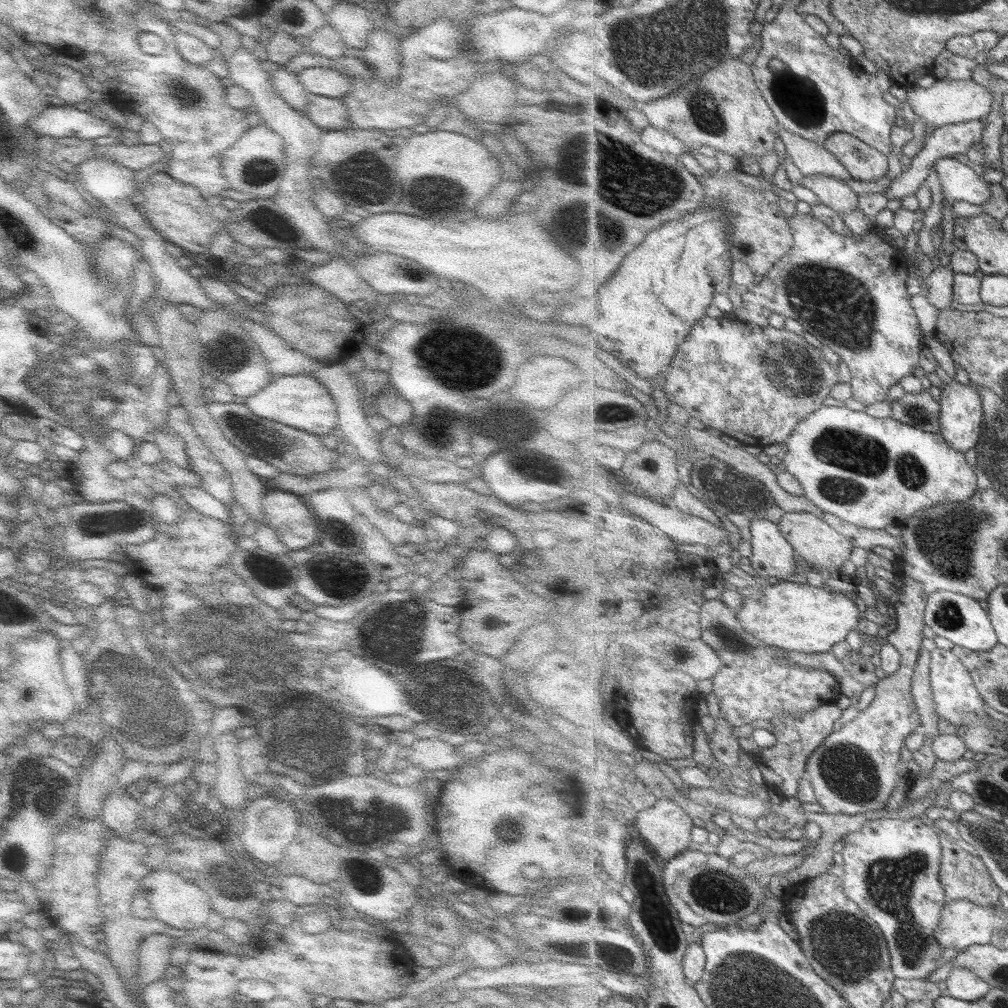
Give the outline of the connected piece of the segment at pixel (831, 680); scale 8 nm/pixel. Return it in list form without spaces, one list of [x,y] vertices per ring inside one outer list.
[[[708,599],[701,610],[703,638],[712,646],[724,662],[722,674],[713,679],[713,692],[721,705],[721,713],[734,726],[746,726],[756,720],[773,722],[778,717],[802,715],[824,704],[836,704],[842,696],[840,682],[821,667],[782,664],[774,656],[785,657],[783,650],[764,645],[752,633],[748,633],[737,620],[736,611],[722,600]]]

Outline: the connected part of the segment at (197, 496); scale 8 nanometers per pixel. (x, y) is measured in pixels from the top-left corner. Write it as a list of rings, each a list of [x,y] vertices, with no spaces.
[[[177,485],[176,491],[180,491],[182,497],[190,503],[190,506],[198,510],[198,512],[234,524],[232,511],[222,501],[206,492],[201,486],[192,488],[192,486]]]

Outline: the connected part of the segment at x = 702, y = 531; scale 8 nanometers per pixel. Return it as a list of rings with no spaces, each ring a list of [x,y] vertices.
[[[624,494],[624,507],[632,511],[634,515],[648,521],[656,528],[662,528],[666,534],[672,537],[676,544],[704,544],[704,546],[719,546],[730,538],[730,530],[725,527],[716,526],[704,518],[687,514],[679,510],[671,503],[660,503],[656,500],[646,498],[646,496],[638,496],[638,494]]]

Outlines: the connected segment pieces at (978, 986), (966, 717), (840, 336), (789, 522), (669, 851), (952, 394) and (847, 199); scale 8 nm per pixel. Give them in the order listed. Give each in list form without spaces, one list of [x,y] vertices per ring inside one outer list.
[[[956,967],[946,982],[946,993],[960,1000],[979,1001],[994,989],[976,971],[964,967]]]
[[[938,647],[931,654],[933,655],[931,684],[938,716],[948,719],[958,729],[962,728],[964,724],[986,724],[987,718],[992,718],[986,712],[988,703],[981,696],[973,680],[973,674],[969,672],[961,658],[953,651]]]
[[[796,213],[790,220],[790,224],[793,225],[795,244],[792,251],[785,256],[781,262],[778,262],[777,266],[771,271],[763,280],[762,283],[758,284],[753,291],[745,290],[743,293],[744,301],[743,307],[738,309],[734,308],[733,314],[737,317],[737,320],[746,322],[748,324],[755,324],[760,326],[770,325],[770,314],[780,314],[782,317],[794,318],[798,320],[804,327],[805,330],[816,334],[819,340],[824,342],[824,345],[830,346],[834,352],[836,352],[841,360],[848,364],[852,379],[852,387],[854,387],[854,398],[860,401],[866,407],[872,406],[878,402],[884,402],[890,400],[890,390],[894,384],[902,382],[907,376],[913,374],[914,368],[921,366],[922,360],[920,360],[920,353],[924,348],[924,336],[922,336],[922,324],[917,314],[917,310],[912,305],[912,297],[908,294],[908,280],[910,280],[910,264],[908,264],[907,253],[899,247],[894,247],[884,236],[880,236],[879,233],[875,233],[872,229],[871,232],[862,235],[844,236],[835,232],[832,227],[828,226],[824,221],[819,220],[812,214],[804,215]]]
[[[811,512],[785,513],[779,522],[782,532],[789,537],[790,543],[797,549],[798,554],[804,558],[812,568],[818,572],[828,570],[833,575],[840,574],[840,570],[852,556],[854,543],[849,537],[844,536],[822,517]]]
[[[661,799],[653,807],[639,811],[637,822],[634,824],[639,833],[650,843],[650,846],[664,860],[672,860],[678,855],[692,849],[692,828],[694,828],[693,816],[676,801]]]
[[[956,380],[945,385],[941,400],[942,434],[960,452],[976,448],[986,421],[985,400],[972,384]]]
[[[820,174],[804,177],[799,184],[813,191],[821,203],[830,206],[840,216],[860,209],[860,195],[845,181]]]

